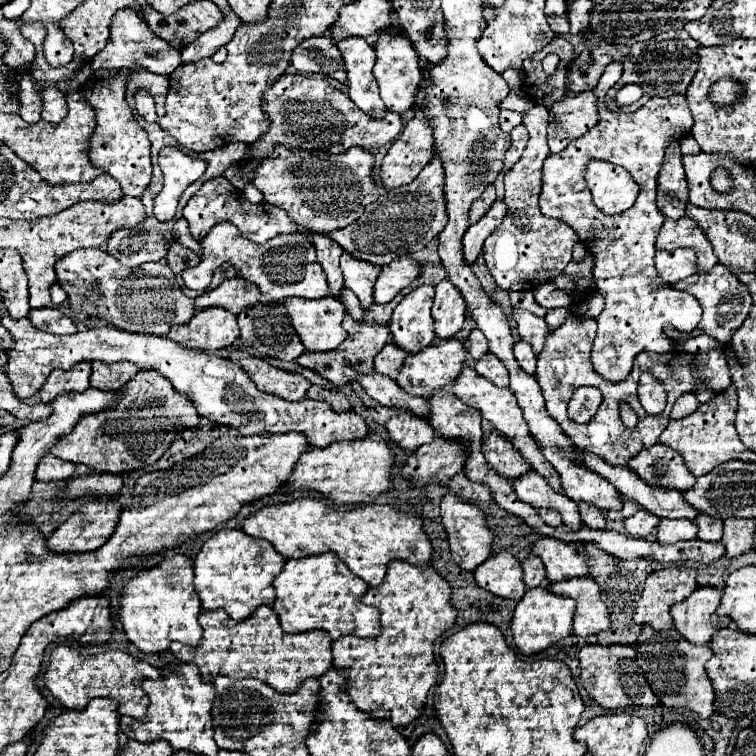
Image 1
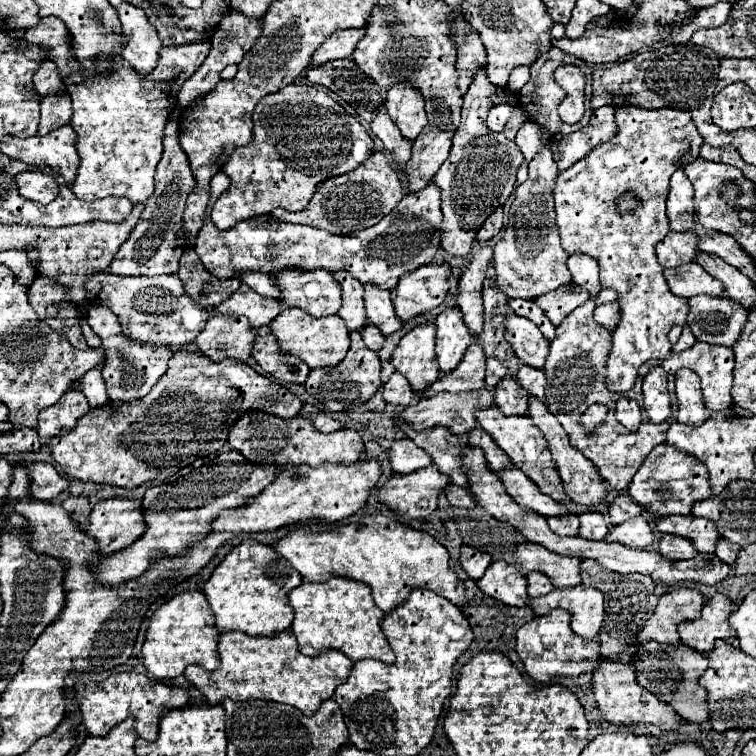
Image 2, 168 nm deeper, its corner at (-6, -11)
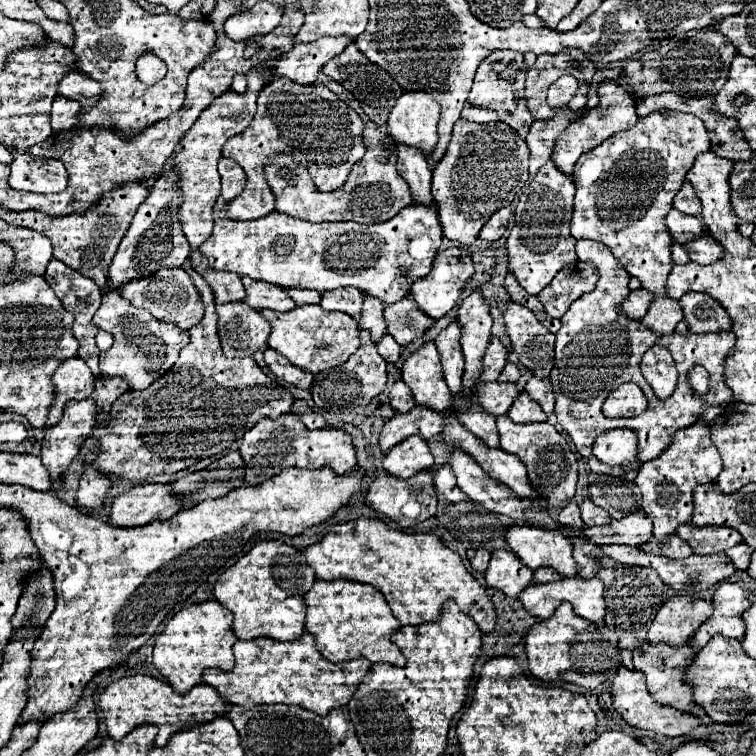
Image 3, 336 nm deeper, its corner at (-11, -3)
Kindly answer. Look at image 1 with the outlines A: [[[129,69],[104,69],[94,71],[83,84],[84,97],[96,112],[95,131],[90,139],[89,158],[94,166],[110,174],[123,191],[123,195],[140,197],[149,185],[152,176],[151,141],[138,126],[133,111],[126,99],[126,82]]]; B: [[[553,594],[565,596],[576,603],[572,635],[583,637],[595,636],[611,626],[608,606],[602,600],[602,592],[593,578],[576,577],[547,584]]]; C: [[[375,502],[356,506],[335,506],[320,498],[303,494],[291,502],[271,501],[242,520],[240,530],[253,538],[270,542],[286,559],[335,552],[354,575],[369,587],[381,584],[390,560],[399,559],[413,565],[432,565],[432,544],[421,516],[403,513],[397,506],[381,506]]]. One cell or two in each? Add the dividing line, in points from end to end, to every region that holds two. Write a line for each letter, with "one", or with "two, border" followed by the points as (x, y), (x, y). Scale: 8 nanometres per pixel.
A: one
B: one
C: one

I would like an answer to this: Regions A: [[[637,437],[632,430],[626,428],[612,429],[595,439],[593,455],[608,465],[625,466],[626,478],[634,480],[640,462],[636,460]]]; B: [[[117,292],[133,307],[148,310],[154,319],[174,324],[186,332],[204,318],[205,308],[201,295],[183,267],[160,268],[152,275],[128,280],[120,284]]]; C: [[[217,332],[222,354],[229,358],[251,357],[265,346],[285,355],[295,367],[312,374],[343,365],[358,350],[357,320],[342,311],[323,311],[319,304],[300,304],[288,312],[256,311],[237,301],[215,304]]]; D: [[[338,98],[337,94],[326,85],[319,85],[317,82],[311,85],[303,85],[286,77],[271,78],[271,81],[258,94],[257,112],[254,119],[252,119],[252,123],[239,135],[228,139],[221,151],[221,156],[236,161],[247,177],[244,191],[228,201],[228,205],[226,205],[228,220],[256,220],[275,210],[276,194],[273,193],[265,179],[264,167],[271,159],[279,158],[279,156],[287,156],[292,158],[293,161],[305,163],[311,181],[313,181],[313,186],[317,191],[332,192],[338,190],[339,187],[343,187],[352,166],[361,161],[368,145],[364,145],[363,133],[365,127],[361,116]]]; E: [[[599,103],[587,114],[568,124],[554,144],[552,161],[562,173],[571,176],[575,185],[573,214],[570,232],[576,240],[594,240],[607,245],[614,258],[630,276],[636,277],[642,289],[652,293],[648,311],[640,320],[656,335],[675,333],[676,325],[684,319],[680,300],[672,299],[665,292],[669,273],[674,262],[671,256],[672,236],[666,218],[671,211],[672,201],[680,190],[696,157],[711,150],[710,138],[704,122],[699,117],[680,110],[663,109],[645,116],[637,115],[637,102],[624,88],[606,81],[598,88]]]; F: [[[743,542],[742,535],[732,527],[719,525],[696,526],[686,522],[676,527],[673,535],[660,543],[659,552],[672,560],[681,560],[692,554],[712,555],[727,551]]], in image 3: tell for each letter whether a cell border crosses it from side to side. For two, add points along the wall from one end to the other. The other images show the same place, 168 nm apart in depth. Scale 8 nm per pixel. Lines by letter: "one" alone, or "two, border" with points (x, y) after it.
A: one
B: one
C: two, border (262, 312), (262, 316), (270, 325), (267, 345)
D: one
E: two, border (638, 115), (631, 127), (615, 132), (584, 152), (573, 164), (571, 175)
F: two, border (675, 531), (690, 545), (694, 553)

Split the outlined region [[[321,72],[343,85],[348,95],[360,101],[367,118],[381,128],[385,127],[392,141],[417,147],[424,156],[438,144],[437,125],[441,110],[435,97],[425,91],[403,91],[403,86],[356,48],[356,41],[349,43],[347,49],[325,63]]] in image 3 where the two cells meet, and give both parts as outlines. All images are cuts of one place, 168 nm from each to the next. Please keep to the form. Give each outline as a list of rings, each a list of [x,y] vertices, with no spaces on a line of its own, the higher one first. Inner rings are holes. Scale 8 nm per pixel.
[[[356,41],[349,43],[347,49],[336,55],[329,63],[325,63],[321,72],[343,85],[348,95],[360,101],[365,115],[368,116],[367,118],[381,128],[386,127],[392,106],[394,106],[398,96],[403,95],[404,87],[398,85],[384,69],[369,61],[364,53],[356,48]]]
[[[403,91],[388,116],[385,130],[392,141],[417,147],[427,156],[438,144],[440,107],[432,94]]]

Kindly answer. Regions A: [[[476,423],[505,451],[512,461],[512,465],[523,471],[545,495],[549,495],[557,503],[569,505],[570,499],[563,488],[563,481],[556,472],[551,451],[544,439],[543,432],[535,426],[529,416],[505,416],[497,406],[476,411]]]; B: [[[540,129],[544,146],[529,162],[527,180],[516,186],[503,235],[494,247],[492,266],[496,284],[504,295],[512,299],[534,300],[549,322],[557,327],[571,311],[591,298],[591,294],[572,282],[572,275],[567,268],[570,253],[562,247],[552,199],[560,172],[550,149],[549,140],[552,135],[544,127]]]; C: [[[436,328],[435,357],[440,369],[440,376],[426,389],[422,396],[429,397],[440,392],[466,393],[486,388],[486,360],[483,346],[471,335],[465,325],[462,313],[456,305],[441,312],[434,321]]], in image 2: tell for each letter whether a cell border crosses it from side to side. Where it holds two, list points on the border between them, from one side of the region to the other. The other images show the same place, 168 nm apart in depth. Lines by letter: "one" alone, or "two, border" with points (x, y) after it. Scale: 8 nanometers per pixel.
A: one
B: two, border (571, 282), (547, 290), (533, 299)
C: two, border (475, 339), (465, 349), (462, 358), (452, 370), (440, 372)

